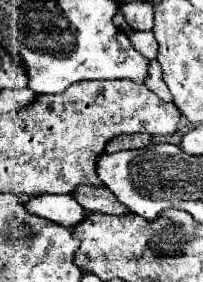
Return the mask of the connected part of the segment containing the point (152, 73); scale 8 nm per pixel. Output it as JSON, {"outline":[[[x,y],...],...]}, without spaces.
{"outline":[[[150,59],[150,61],[148,61],[148,75],[146,75],[146,79],[144,79],[144,85],[146,85],[150,91],[154,91],[160,99],[172,101],[172,95],[170,95],[166,83],[164,83],[164,79],[162,79],[160,63],[158,63],[156,59]]]}

